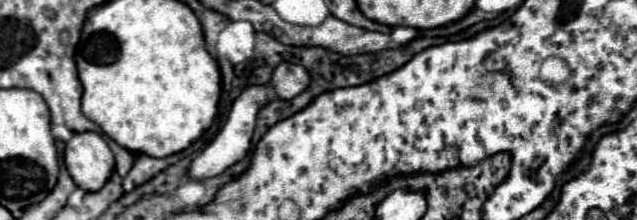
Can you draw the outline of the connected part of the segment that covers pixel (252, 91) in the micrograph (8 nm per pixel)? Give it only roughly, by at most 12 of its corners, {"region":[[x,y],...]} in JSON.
{"region":[[248,85],[190,177],[220,175],[248,153],[266,85]]}

